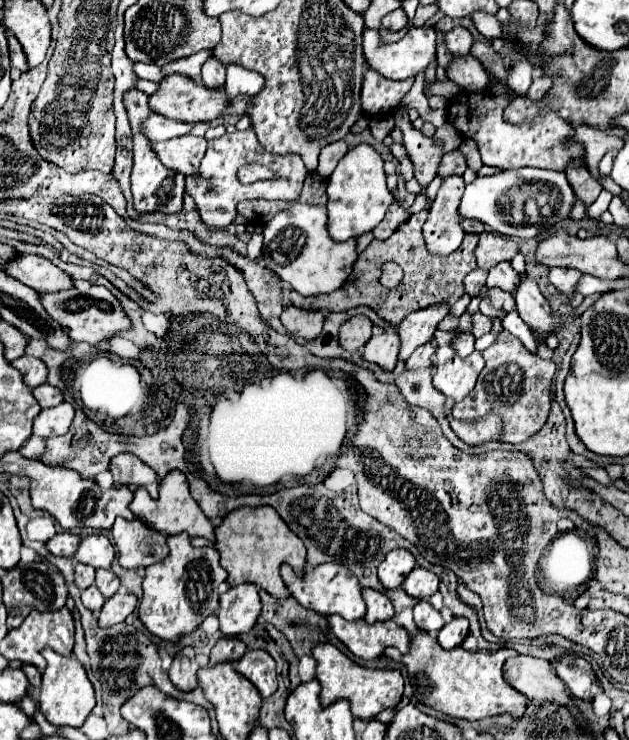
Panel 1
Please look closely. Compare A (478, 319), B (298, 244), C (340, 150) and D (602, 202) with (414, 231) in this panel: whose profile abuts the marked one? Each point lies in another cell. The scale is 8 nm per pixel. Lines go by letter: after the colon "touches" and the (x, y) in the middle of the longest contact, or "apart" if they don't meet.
A: apart
B: touches (330, 292)
C: apart
D: apart

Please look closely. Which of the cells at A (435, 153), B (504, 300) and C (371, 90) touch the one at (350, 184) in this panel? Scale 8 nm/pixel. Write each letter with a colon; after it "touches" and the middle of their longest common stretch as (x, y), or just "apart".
A: apart
B: apart
C: apart

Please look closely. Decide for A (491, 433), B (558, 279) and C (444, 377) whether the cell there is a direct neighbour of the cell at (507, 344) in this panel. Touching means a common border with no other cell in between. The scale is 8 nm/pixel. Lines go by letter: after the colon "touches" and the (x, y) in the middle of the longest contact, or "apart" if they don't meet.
A: touches (478, 418)
B: apart
C: touches (477, 378)

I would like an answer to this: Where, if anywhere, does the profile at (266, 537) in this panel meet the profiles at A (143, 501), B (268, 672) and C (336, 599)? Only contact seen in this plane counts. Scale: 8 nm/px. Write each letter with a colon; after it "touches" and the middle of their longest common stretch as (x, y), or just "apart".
A: touches (214, 535)
B: apart
C: touches (293, 572)

